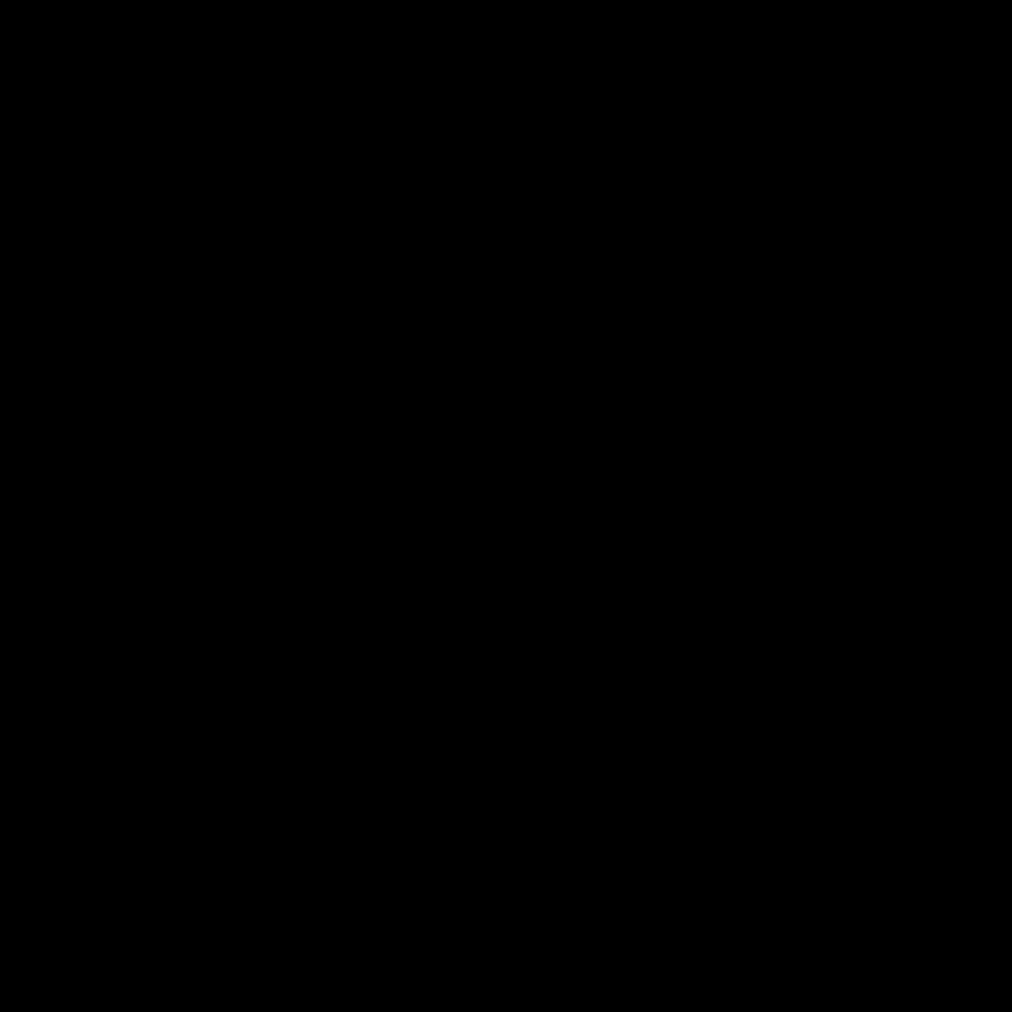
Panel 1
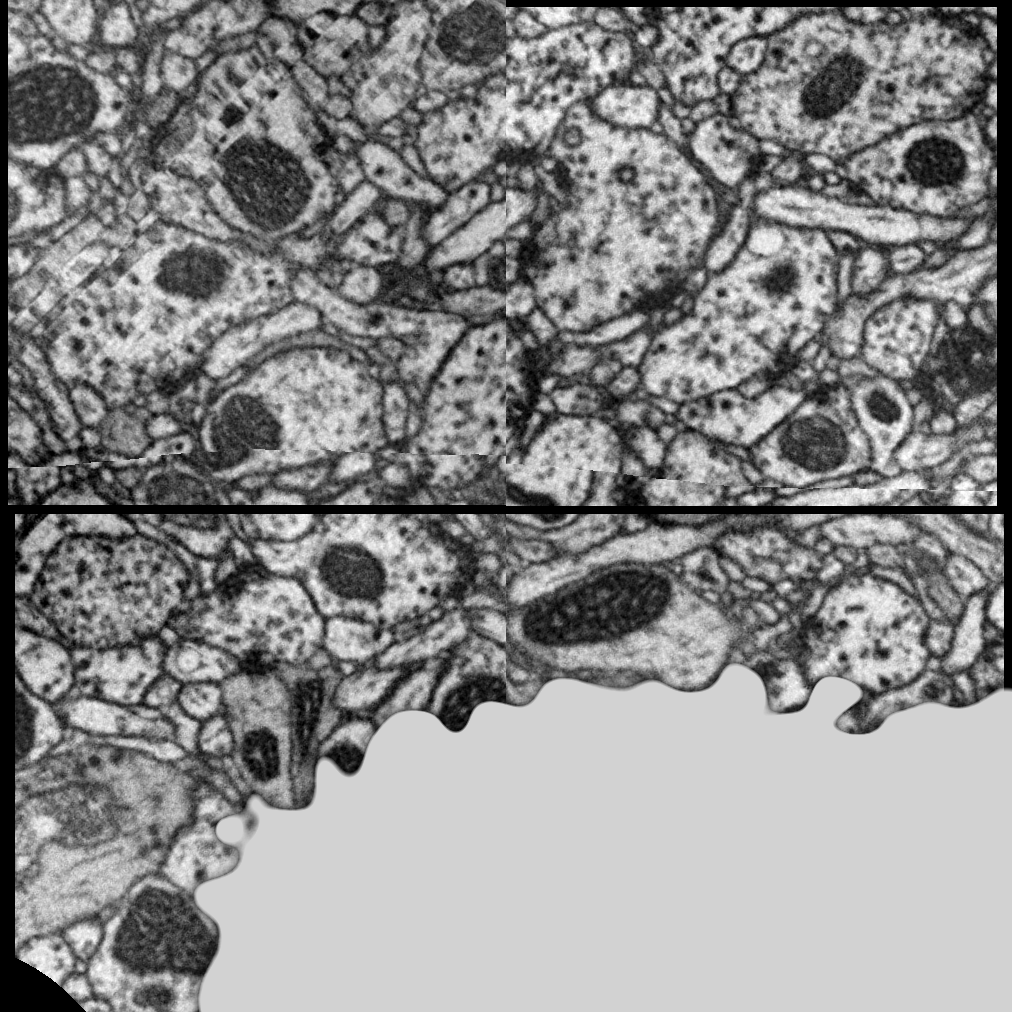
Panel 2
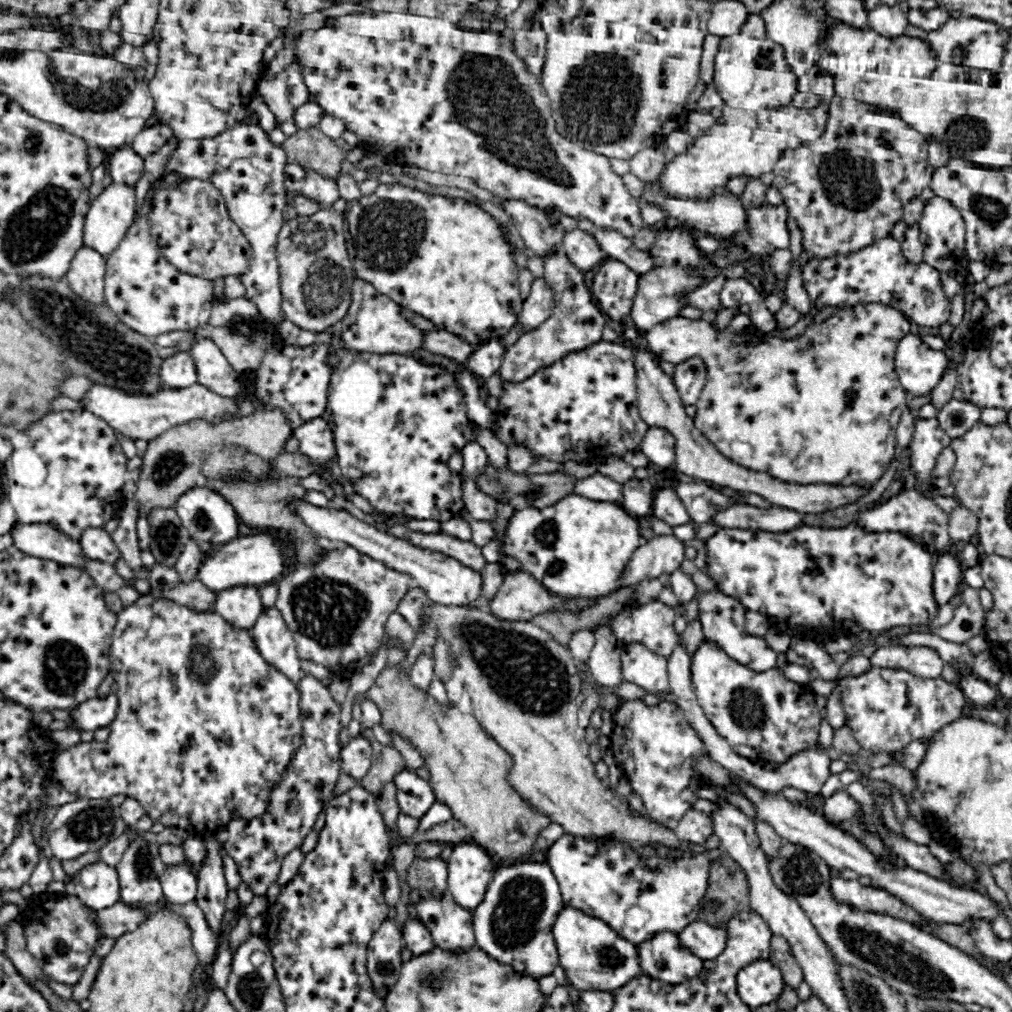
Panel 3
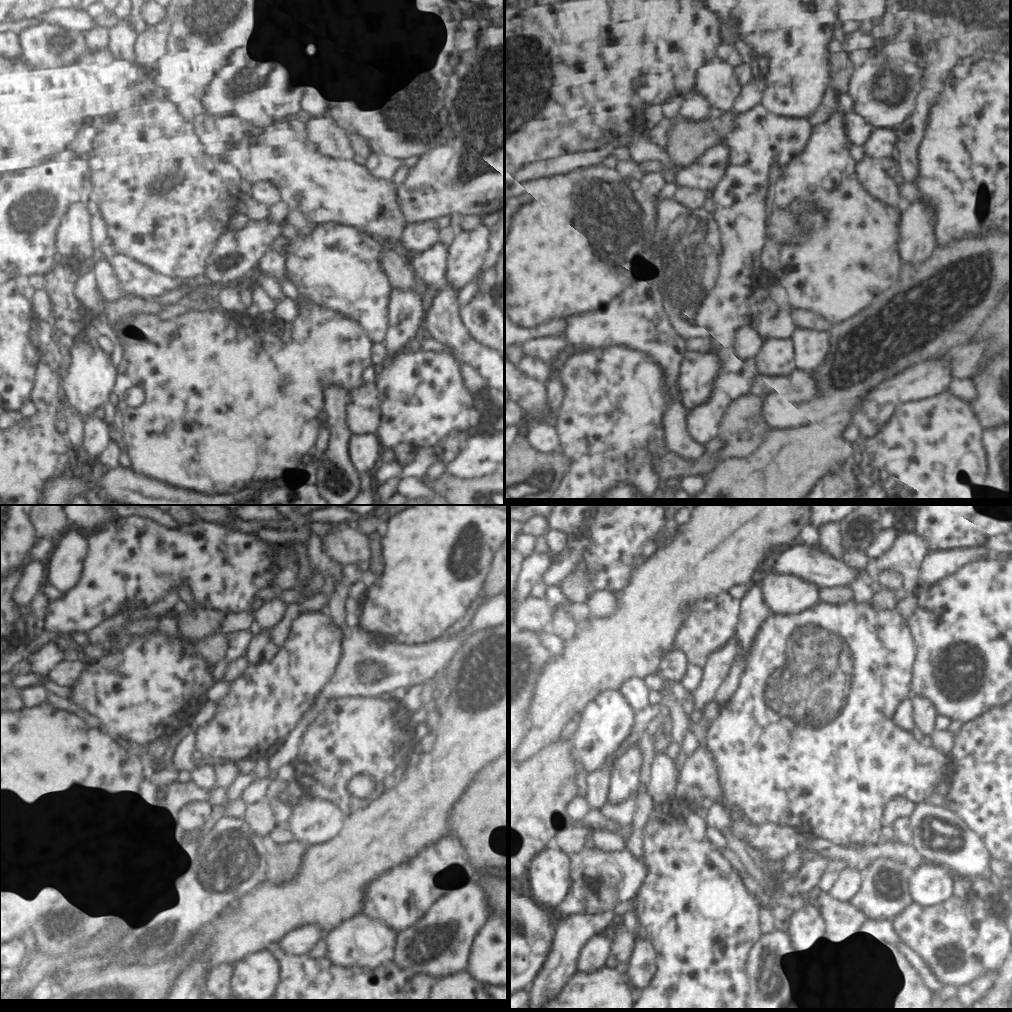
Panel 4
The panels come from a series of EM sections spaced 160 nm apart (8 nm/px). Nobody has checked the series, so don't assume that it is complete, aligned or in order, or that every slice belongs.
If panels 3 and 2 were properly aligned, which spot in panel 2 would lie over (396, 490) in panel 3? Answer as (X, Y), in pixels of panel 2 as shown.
(427, 590)

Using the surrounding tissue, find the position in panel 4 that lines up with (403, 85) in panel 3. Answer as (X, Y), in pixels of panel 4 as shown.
(595, 70)

